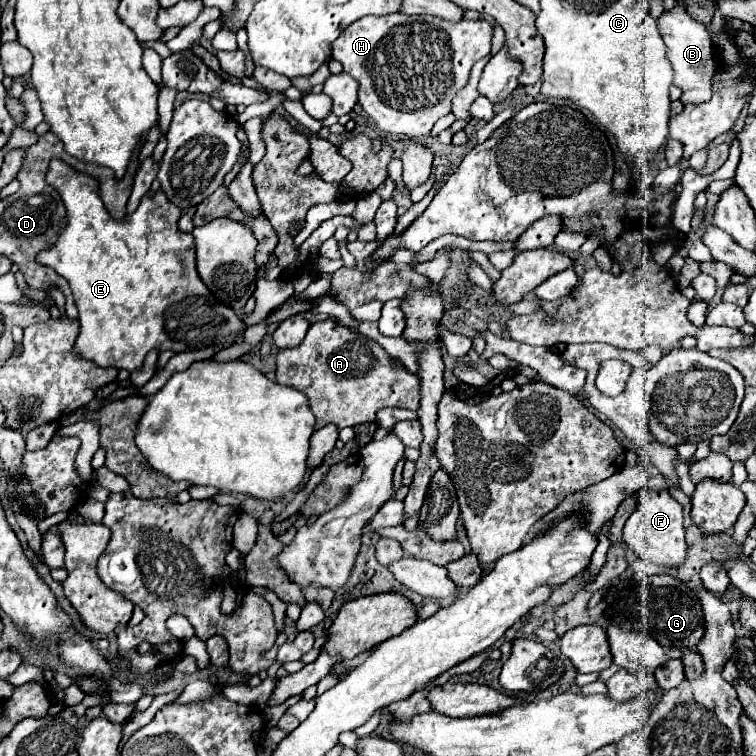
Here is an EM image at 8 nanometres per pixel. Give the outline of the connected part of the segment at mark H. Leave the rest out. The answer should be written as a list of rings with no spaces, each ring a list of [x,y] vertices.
[[[402,12],[364,16],[344,28],[332,42],[332,58],[342,62],[344,72],[358,80],[358,100],[380,130],[408,138],[422,138],[430,134],[436,120],[450,112],[452,98],[466,86],[474,62],[490,54],[492,34],[494,30],[486,20],[472,22],[464,18],[458,24],[450,24],[436,16],[406,16]]]

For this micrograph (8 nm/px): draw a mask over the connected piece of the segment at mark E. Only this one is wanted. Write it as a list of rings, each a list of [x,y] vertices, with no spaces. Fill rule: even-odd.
[[[52,158],[52,162],[50,162],[50,166],[48,166],[48,172],[46,172],[46,182],[52,186],[52,188],[56,188],[56,192],[60,194],[60,198],[62,198],[62,202],[64,202],[64,206],[66,206],[66,218],[68,218],[68,224],[66,224],[66,228],[60,232],[60,236],[56,238],[56,242],[52,244],[52,246],[48,246],[48,248],[44,248],[38,256],[36,256],[36,260],[38,260],[38,264],[42,264],[42,266],[50,266],[56,274],[60,274],[68,284],[70,284],[70,288],[72,288],[72,296],[74,296],[74,304],[76,304],[76,308],[78,308],[78,312],[80,312],[80,316],[78,316],[78,322],[80,322],[80,336],[78,336],[78,340],[76,340],[76,352],[80,352],[80,356],[82,358],[86,358],[86,360],[92,360],[94,364],[98,364],[98,366],[114,366],[114,368],[126,368],[128,372],[132,372],[132,370],[138,370],[138,368],[142,368],[142,362],[144,362],[144,356],[152,350],[152,348],[158,348],[160,352],[164,352],[164,350],[174,350],[174,352],[180,352],[180,350],[196,350],[196,348],[202,348],[202,346],[212,346],[212,344],[216,344],[216,342],[220,342],[220,340],[224,340],[228,334],[232,334],[232,332],[240,332],[242,328],[244,328],[244,322],[242,322],[242,318],[230,308],[230,306],[226,306],[226,304],[222,304],[222,302],[218,302],[214,296],[212,296],[212,292],[206,288],[206,284],[200,280],[200,276],[198,276],[198,272],[196,272],[196,258],[194,258],[194,238],[192,238],[192,234],[186,234],[186,232],[180,232],[178,230],[178,220],[180,220],[180,208],[178,206],[174,206],[166,196],[164,196],[164,192],[162,190],[158,190],[158,192],[148,192],[142,200],[140,200],[140,206],[132,212],[132,214],[128,214],[128,216],[124,216],[124,220],[114,220],[110,214],[108,214],[108,210],[104,208],[104,204],[102,204],[102,200],[100,200],[100,194],[98,194],[98,178],[94,178],[94,176],[90,176],[90,174],[84,174],[84,172],[76,172],[72,166],[68,166],[64,160],[60,160],[60,158]]]

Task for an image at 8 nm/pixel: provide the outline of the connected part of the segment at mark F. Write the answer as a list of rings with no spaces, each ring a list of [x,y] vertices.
[[[646,486],[638,494],[636,510],[624,524],[624,542],[638,558],[658,566],[680,566],[686,558],[684,526],[682,526],[682,504],[676,502],[668,488]]]

